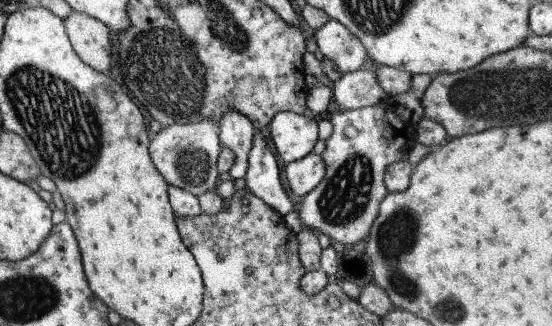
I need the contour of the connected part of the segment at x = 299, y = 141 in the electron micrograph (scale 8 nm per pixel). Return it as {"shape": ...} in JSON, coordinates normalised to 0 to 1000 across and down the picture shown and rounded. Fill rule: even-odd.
{"shape":[[[509,340],[487,371],[491,436],[516,503],[563,469],[574,436],[574,380],[563,353]]]}

